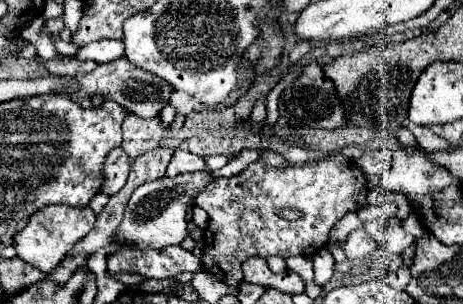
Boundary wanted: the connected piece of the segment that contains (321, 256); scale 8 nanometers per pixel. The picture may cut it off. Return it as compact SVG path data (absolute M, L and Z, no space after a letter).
M321 249L313 255L313 271L315 271L315 283L317 285L323 287L331 279L333 265L335 265L335 261L327 249Z

